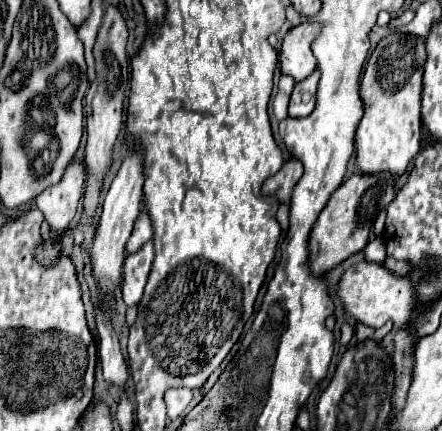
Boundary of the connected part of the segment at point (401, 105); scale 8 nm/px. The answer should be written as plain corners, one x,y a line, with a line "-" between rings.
389,34
371,52
361,80
363,118
355,132
357,170
365,176
389,172
399,178
421,148
421,76
425,40
407,34

